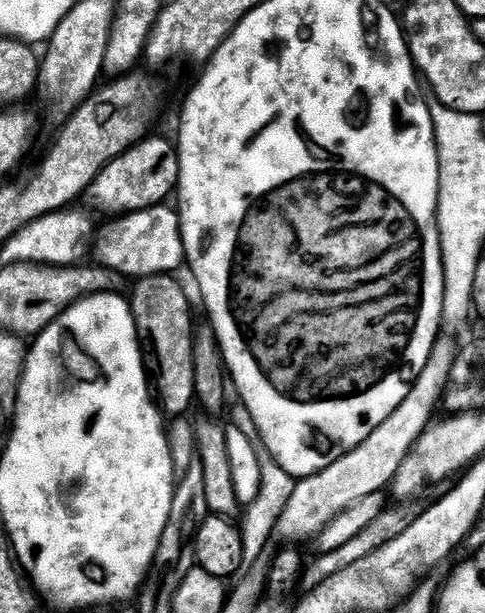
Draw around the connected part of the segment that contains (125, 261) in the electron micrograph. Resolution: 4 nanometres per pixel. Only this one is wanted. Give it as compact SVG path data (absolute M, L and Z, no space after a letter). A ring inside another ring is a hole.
M169 206L151 207L148 210L132 211L126 215L125 222L129 226L139 226L143 234L134 237L123 237L115 240L115 230L109 226L105 230L105 238L101 244L100 263L116 270L124 277L138 280L146 276L155 276L175 272L179 265L186 261L186 250L183 244L182 231L178 211Z

